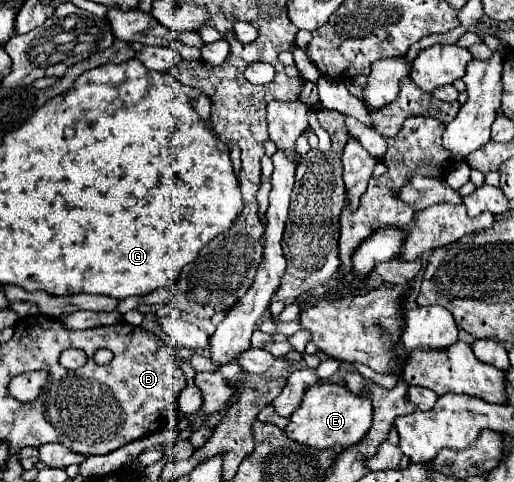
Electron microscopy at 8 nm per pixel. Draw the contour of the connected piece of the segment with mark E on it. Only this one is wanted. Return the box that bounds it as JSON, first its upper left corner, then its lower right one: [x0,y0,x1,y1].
[285,382,373,452]

